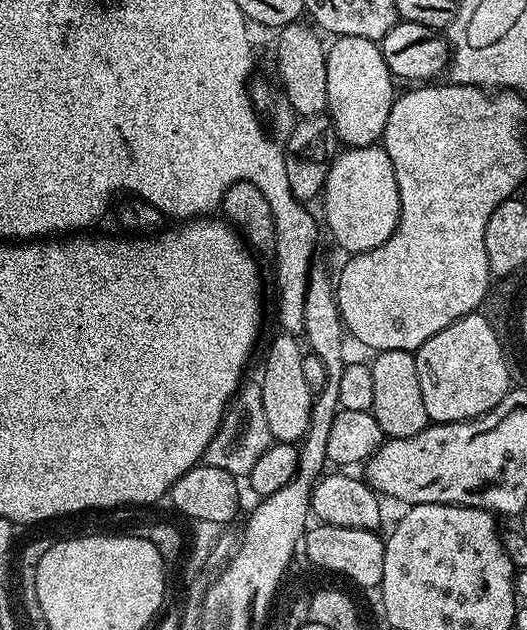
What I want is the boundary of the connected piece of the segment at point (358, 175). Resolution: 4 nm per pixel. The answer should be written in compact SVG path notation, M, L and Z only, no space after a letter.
M381 146L344 147L328 163L322 204L328 230L347 254L368 252L381 246L381 242L389 242L399 224L401 198L397 194L397 174L393 174L393 162L389 162L386 150Z

